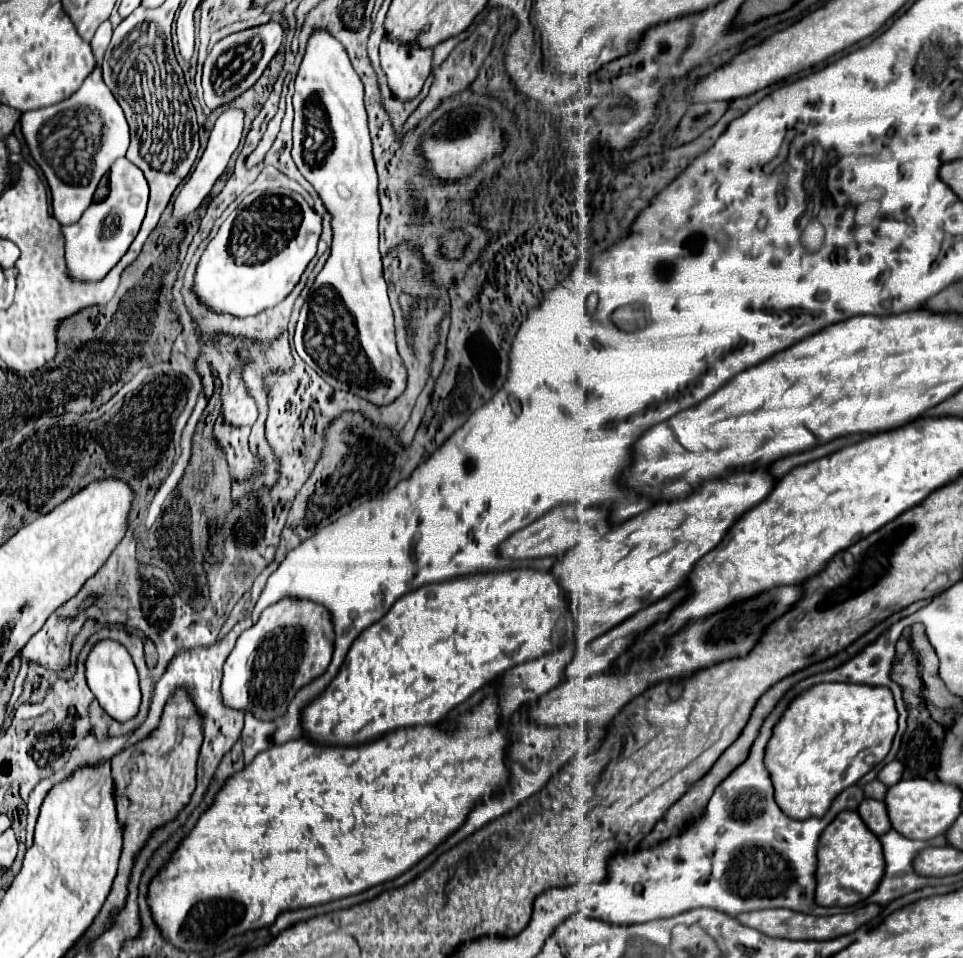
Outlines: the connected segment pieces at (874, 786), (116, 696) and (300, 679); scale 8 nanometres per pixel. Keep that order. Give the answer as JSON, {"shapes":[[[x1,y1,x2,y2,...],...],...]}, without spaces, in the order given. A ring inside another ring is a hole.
{"shapes":[[[873,780,873,782,869,782,869,784,865,786,865,796,869,796,869,798,879,798,879,800,883,800,885,794,887,794,887,786,885,786,883,782,879,782,879,780]],[[103,640,97,642,85,662,85,676,91,692,99,700,99,706,117,722,129,722,139,714,141,706,141,690,139,690,139,676,135,670,135,664,125,650,123,644,113,642,113,640]],[[283,600,275,606,269,606,257,624,253,624,249,630,245,630,233,652,229,654,225,668,223,668,223,682,221,682,221,698,223,706,239,712,253,712,257,720,273,722,287,714,289,700,295,698,295,694,325,674,333,654,333,630,331,622,327,618,327,610,315,602,295,602,295,600]]]}

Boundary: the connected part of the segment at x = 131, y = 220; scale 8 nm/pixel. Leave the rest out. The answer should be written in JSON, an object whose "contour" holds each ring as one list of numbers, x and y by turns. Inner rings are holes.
{"contour":[[119,158,111,166,109,190,111,190,109,196,99,204,91,204,77,224,61,226,63,228,61,232,65,236,67,274,71,280,77,282,103,280,109,274,109,270,129,250,131,242,135,240,141,228,147,210,147,200,149,200,149,186,143,172,131,162,127,162,127,158]]}

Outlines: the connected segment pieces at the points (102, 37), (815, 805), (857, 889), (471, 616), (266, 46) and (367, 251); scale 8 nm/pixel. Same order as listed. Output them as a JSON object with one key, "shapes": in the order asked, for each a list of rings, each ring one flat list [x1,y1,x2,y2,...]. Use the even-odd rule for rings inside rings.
{"shapes":[[[101,24,91,40,91,48,93,48,93,54,95,54,95,60,103,60,103,54,111,42,111,24]],[[817,684,799,694,777,726,773,728,771,742,767,744,767,770,775,786,775,800,779,808,795,820,821,818,831,802,849,786,857,784,875,764,881,764,891,750,897,732,897,710,889,688,871,688,863,684]],[[845,810,837,814,819,838,815,902,819,906,855,906,865,902,877,890,883,876,885,858,879,838,865,826,857,812]],[[513,568,513,570,503,570,503,572,477,572,473,576,457,576,453,580,445,580,445,582,437,582,437,584,427,584,415,592,407,592,405,596,401,596,391,610,373,626,369,626,367,630,363,630,363,634,353,642,351,652,347,654,339,674,335,676,333,684,319,696,319,700,311,702,303,712,303,726,307,730,307,738,311,738,313,742,321,742,321,744,339,744,339,746,353,746,353,744,363,744,367,740,375,740,381,734,387,734,395,728,403,728,403,726,421,726,421,724,439,724,453,708,457,708,459,704,467,702,477,690,481,690,483,686,487,686,489,682,497,680,503,672,519,666,521,662,529,662,535,658,541,658,545,654,551,654,553,650,563,648,561,644,571,642,571,638,575,638,577,632,577,620,575,616,569,614,569,598,565,594,565,590,561,588,559,580,551,574,551,572,541,572,535,568]],[[267,22,261,26,253,26,241,32,235,32,223,40,219,40,213,50,209,52,205,66,203,66,203,96,205,96,205,104,213,110,221,104,227,104,231,100,235,100,239,94,243,94,247,88,251,88,259,76,263,74,263,70,267,68,267,64,271,62,271,58,277,54,281,42,283,42,283,34,285,34,285,26,281,22]],[[315,32,311,36,299,74,295,78,293,108,295,122,291,156,299,172,311,182,311,186,325,202,327,210,333,214,331,256,301,308,295,330,295,348,297,354,333,388,347,390,375,406,389,406,405,392,407,374,395,344,393,310,389,306,389,298,385,296,387,292,381,268,381,254,377,248,377,220,381,206,377,196,377,172,371,154,371,138,363,102,363,82,353,70,345,48,335,42,335,38,331,38,327,32]]]}

